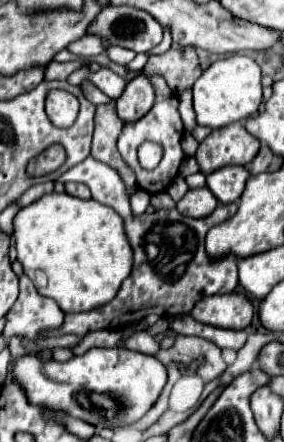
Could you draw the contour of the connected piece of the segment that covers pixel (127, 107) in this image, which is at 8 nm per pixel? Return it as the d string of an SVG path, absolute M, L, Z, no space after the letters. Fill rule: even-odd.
M139 74L127 84L125 92L117 100L117 114L123 122L135 122L151 110L153 102L155 102L155 88L149 76Z

